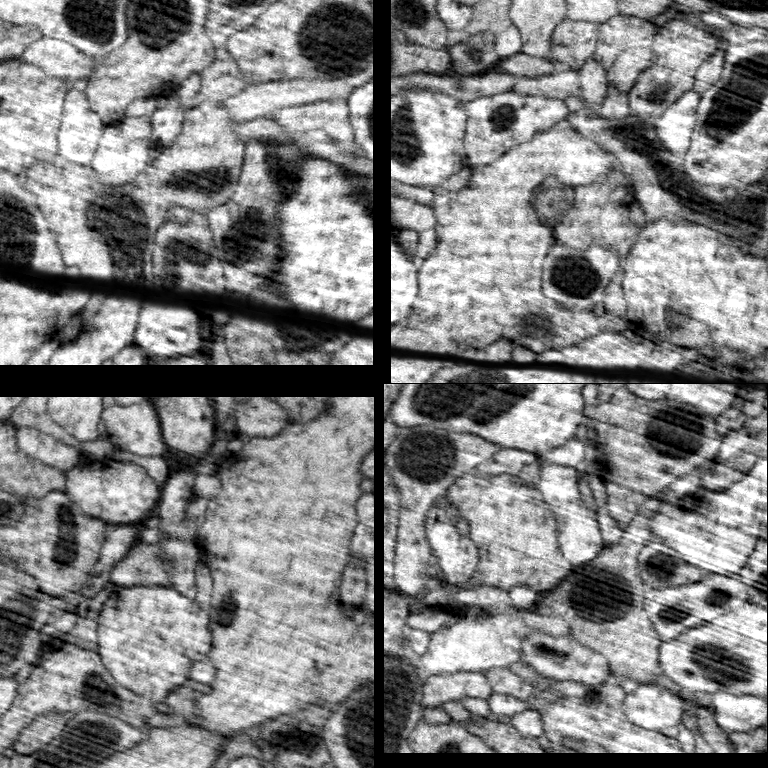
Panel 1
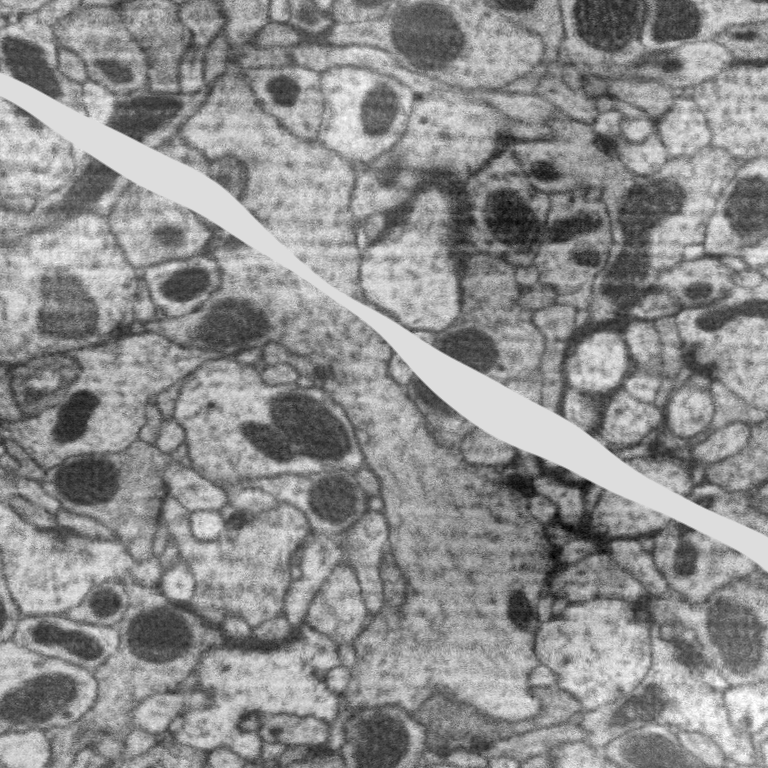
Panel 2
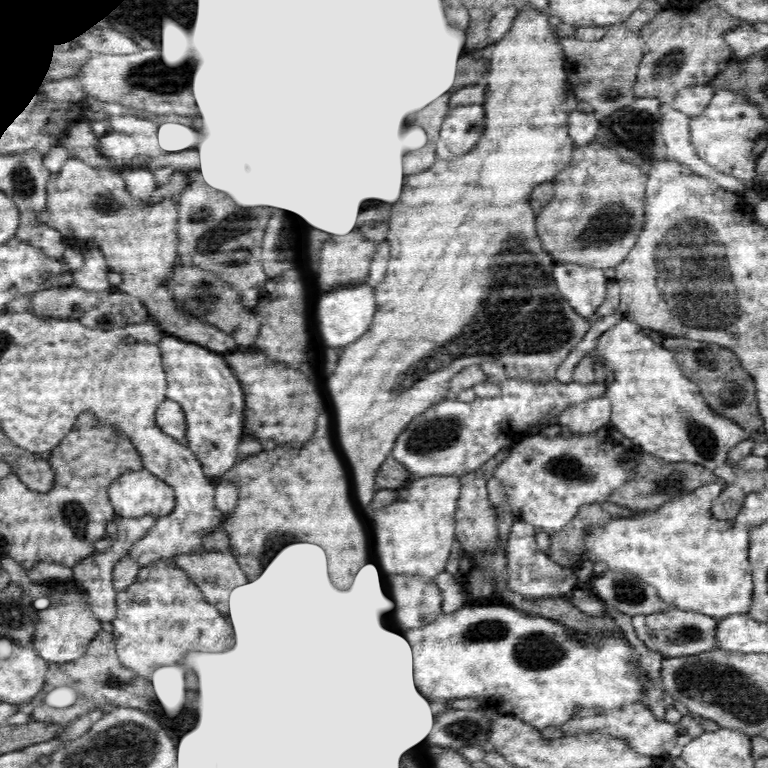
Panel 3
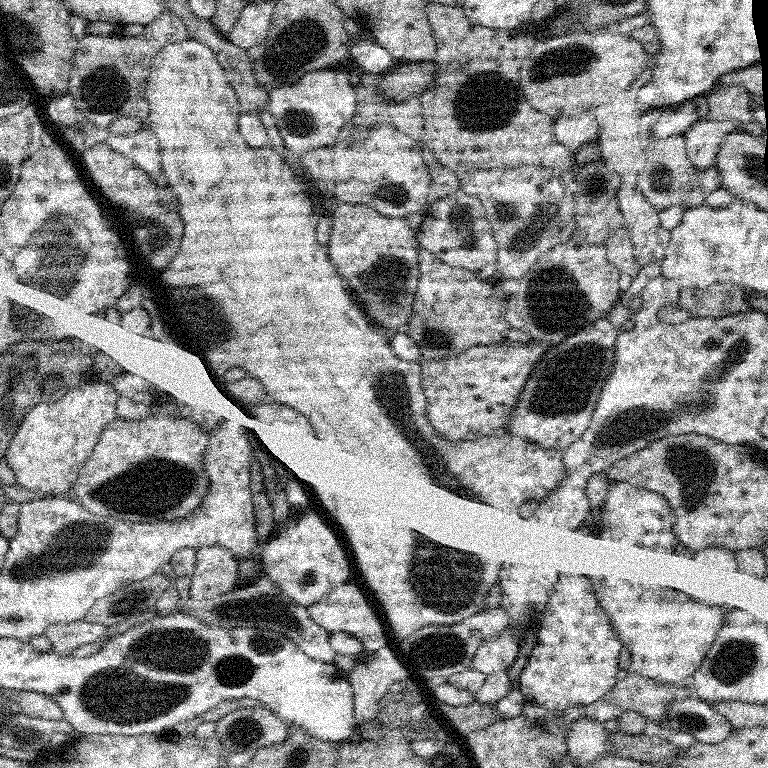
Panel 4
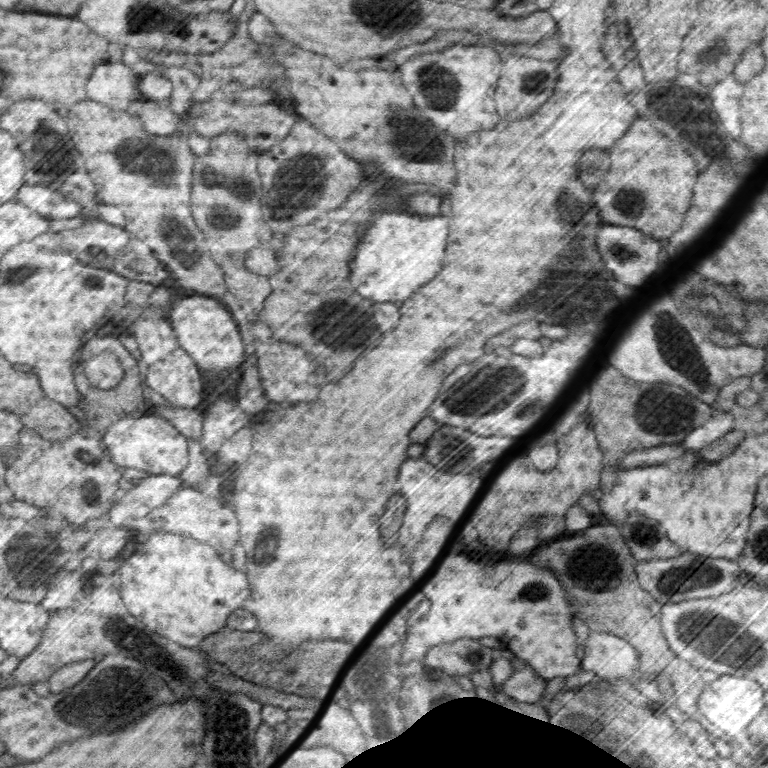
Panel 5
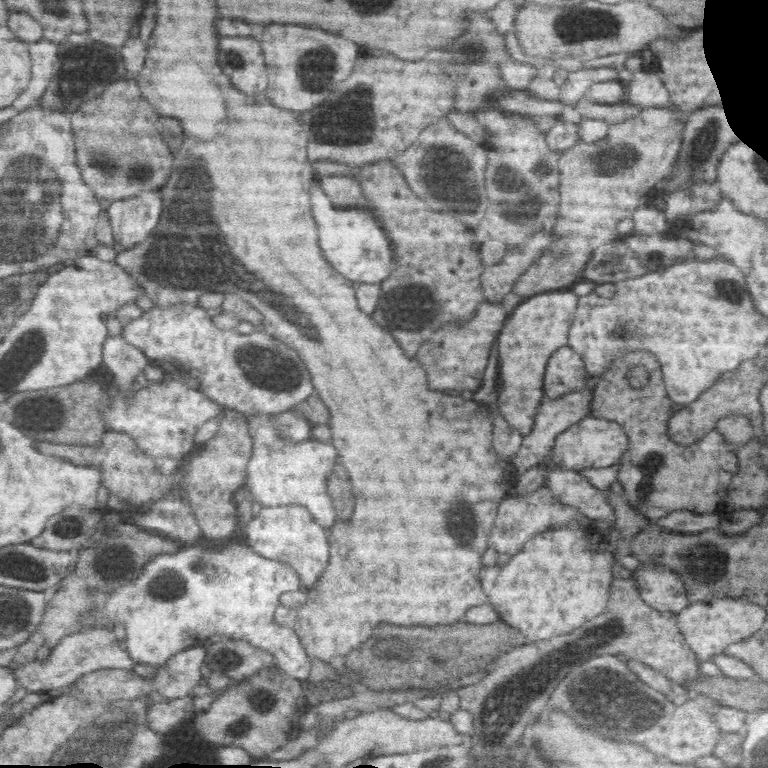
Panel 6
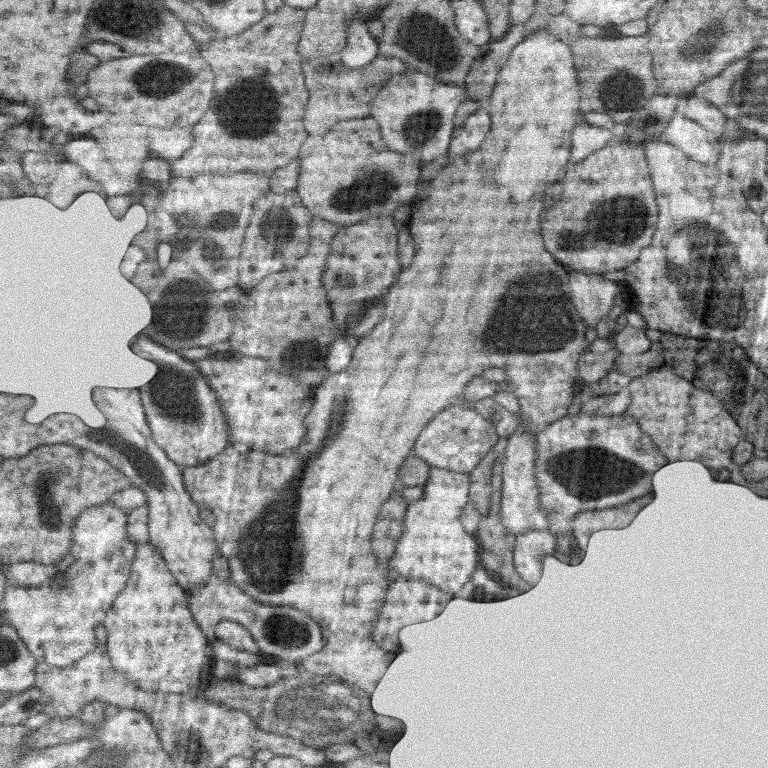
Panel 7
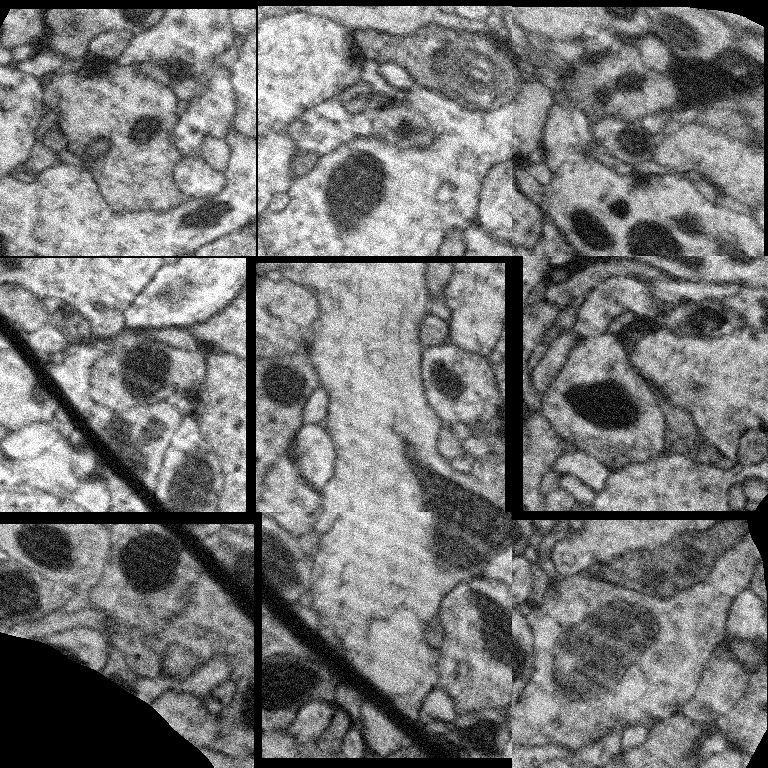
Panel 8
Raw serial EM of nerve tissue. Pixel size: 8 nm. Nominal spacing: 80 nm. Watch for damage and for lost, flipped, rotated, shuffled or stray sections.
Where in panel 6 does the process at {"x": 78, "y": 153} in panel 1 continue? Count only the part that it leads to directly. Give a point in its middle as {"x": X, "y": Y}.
{"x": 645, "y": 90}

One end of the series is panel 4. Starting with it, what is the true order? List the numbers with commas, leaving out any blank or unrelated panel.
4, 7, 8, 3, 6, 5, 2, 1

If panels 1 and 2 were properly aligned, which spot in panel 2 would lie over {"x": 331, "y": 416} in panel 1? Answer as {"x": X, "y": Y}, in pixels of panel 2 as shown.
{"x": 417, "y": 440}

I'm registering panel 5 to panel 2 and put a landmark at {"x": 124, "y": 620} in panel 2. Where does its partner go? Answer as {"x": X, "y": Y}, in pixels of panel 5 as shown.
{"x": 629, "y": 553}

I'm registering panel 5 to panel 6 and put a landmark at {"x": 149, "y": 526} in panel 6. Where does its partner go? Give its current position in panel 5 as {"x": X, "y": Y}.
{"x": 560, "y": 530}

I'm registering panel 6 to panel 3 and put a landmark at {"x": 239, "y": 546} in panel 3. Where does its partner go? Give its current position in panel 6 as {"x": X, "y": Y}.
{"x": 493, "y": 495}

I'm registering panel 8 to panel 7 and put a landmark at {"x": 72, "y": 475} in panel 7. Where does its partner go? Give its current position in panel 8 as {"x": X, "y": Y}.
{"x": 139, "y": 176}

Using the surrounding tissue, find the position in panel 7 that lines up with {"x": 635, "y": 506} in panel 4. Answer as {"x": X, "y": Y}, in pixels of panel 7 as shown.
{"x": 104, "y": 519}

